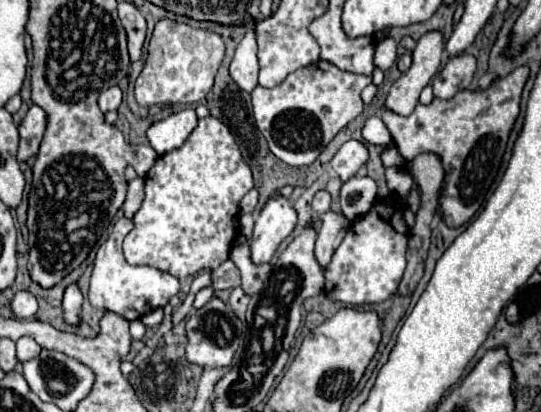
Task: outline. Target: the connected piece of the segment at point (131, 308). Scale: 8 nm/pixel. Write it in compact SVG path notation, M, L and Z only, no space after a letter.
M119 218L113 226L111 236L97 250L93 272L91 272L89 302L93 308L99 308L103 312L115 312L125 320L139 320L147 312L155 308L163 308L169 302L169 298L179 292L179 280L157 268L131 266L125 262L121 254L121 242L131 228L133 228L133 222L129 218Z

